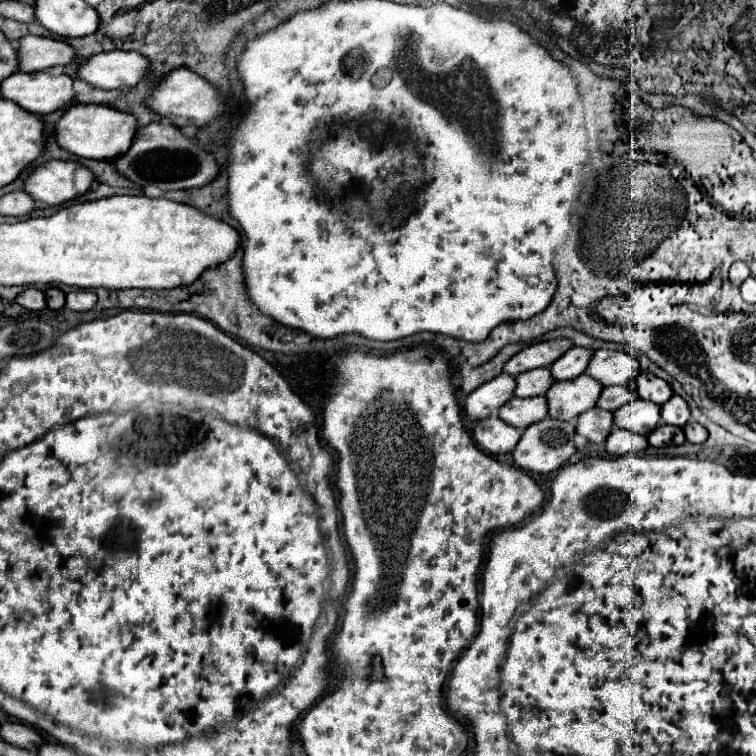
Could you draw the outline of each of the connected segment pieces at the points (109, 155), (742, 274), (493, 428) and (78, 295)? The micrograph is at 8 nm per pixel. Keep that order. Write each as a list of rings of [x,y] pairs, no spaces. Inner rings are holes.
[[[77,103],[65,109],[61,119],[55,123],[53,135],[61,149],[69,153],[83,153],[85,159],[103,159],[111,161],[121,155],[121,151],[129,149],[129,143],[133,141],[133,131],[137,131],[137,121],[133,115],[121,113],[107,105],[85,105]]]
[[[735,261],[735,263],[731,265],[729,279],[733,279],[733,283],[741,285],[741,283],[743,283],[743,279],[745,279],[745,277],[749,277],[749,275],[751,275],[751,269],[749,269],[749,265],[747,265],[745,261]]]
[[[487,417],[483,421],[477,421],[473,429],[473,439],[479,445],[479,449],[491,455],[509,453],[517,445],[519,437],[521,431],[509,427],[499,417]]]
[[[79,289],[79,291],[71,291],[67,295],[67,307],[71,311],[89,311],[89,309],[93,309],[95,303],[97,303],[97,295],[93,291]]]

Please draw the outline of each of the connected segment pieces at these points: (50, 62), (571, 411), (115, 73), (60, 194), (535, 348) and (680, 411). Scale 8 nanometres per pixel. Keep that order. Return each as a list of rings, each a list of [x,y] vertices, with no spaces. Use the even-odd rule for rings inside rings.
[[[25,35],[17,41],[17,57],[19,57],[19,71],[33,73],[43,71],[55,65],[67,65],[75,59],[73,49],[57,39]]]
[[[579,375],[569,381],[555,381],[547,391],[549,415],[559,421],[569,421],[583,411],[595,407],[603,385],[589,375]]]
[[[109,51],[83,61],[77,77],[99,89],[125,89],[137,85],[147,69],[149,61],[135,51]]]
[[[47,161],[25,179],[25,193],[45,205],[61,205],[91,189],[93,173],[77,161]]]
[[[551,339],[551,341],[533,343],[523,351],[519,351],[515,357],[511,357],[505,363],[503,371],[515,377],[517,373],[525,373],[535,367],[551,367],[571,347],[573,347],[571,339]]]
[[[673,395],[667,403],[661,405],[661,419],[667,425],[675,425],[675,427],[685,427],[685,423],[689,421],[689,405],[685,403],[683,397]]]

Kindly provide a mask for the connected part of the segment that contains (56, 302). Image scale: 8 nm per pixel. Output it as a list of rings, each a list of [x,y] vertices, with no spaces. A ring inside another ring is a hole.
[[[57,287],[47,289],[45,297],[47,297],[47,307],[49,309],[61,309],[65,305],[65,293],[61,289],[57,289]]]

